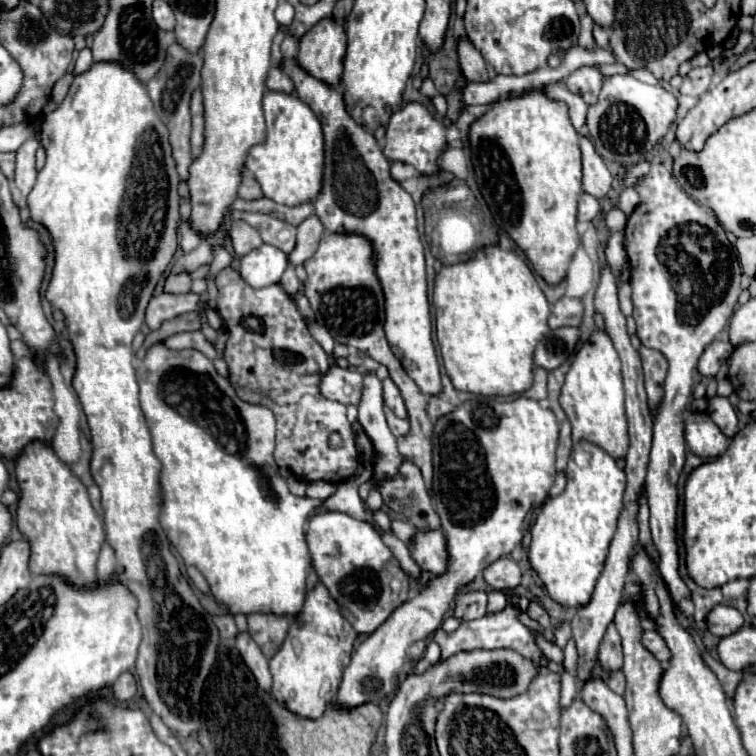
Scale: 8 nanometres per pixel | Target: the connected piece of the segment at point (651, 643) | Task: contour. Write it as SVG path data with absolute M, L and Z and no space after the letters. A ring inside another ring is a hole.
M647 630L643 632L643 644L645 648L667 668L669 666L669 660L671 660L671 652L663 640L663 636L657 632L657 630Z

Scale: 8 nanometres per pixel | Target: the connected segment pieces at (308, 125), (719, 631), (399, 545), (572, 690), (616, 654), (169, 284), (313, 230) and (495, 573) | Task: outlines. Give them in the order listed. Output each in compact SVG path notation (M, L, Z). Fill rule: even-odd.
M273 90L265 92L263 110L267 114L267 140L249 150L245 168L261 184L261 190L267 198L287 206L313 202L323 186L325 160L325 140L319 118L295 94Z
M717 606L707 616L707 628L709 628L709 632L713 632L719 638L737 632L743 624L745 624L743 616L733 606Z
M383 532L383 542L389 546L389 550L391 550L393 556L399 560L401 568L409 574L409 578L419 580L421 574L423 574L423 570L421 570L421 566L413 560L409 548L407 548L401 540L397 540L397 536L393 536L393 534L385 534L385 532Z
M561 670L559 672L563 676L563 688L561 688L561 710L567 710L571 706L571 702L577 698L577 686L575 686L575 674Z
M611 624L603 636L601 648L599 648L599 664L605 672L617 672L623 666L623 654L621 654L621 638L617 634L615 624Z
M189 272L169 274L163 290L169 292L169 294L187 294L187 292L191 292L191 284L193 284L193 278L191 278Z
M309 216L297 228L297 244L295 244L295 250L291 252L291 264L293 266L303 264L307 258L311 258L315 254L323 232L325 232L325 228L317 216Z
M509 556L499 558L489 568L485 568L485 580L495 590L511 590L521 582L521 568Z

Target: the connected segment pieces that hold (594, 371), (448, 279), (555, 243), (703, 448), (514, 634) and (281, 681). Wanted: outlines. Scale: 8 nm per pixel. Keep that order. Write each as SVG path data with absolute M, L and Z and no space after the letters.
M595 330L591 338L581 346L567 372L559 400L573 426L573 442L587 440L591 444L597 444L609 456L613 456L613 460L625 458L629 436L623 402L621 362L617 350L613 348L613 342L605 332Z
M489 246L479 250L475 258L467 262L443 266L435 278L433 306L443 364L457 390L481 396L511 396L531 388L533 352L541 336L549 332L547 318L551 310L533 270L521 256L505 252L499 246Z
M541 90L505 96L495 102L493 110L489 110L477 122L473 122L469 140L473 152L475 178L497 226L517 242L517 246L525 252L527 260L531 262L533 270L547 284L555 286L563 282L567 266L573 254L577 252L577 248L581 246L575 222L577 222L577 202L579 196L583 194L579 138L569 120L567 106L563 102L545 98Z
M701 412L685 414L685 442L695 456L717 458L727 450L727 438L717 424Z
M511 598L513 606L507 606L503 612L499 614L487 614L483 618L477 618L477 620L469 620L469 622L461 622L457 630L453 632L445 632L445 630L437 630L435 632L435 642L441 646L441 658L447 658L455 652L461 652L461 650L473 650L473 648L487 648L487 650L493 650L493 648L511 648L511 650L517 650L519 654L523 654L525 658L531 658L531 660L539 660L541 658L541 650L537 648L531 632L519 622L517 618L517 598Z
M317 584L305 600L303 612L291 622L281 650L269 660L273 674L273 698L289 712L303 718L319 718L327 704L335 700L341 674L349 664L357 632L341 616L337 602L323 584Z

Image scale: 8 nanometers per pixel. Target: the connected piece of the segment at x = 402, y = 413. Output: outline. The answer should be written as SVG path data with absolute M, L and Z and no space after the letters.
M385 378L385 380L383 380L383 402L393 410L393 414L395 414L397 418L407 418L407 410L405 410L401 392L399 392L399 388L393 384L391 378Z

